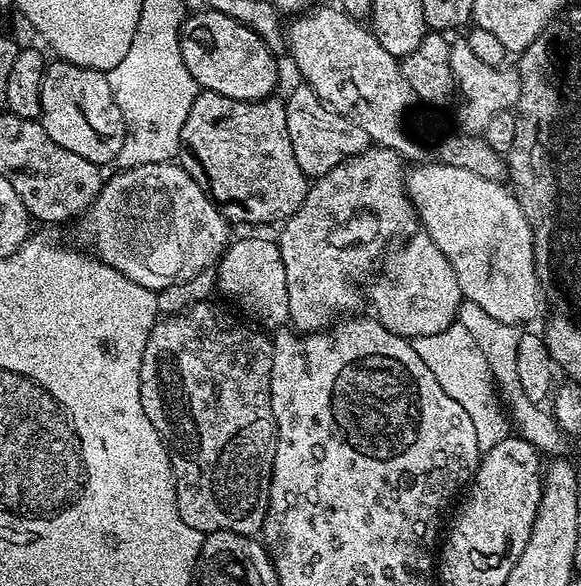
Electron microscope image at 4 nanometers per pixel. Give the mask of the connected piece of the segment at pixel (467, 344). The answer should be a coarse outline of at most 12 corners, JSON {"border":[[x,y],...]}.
{"border":[[455,321],[413,340],[485,453],[508,438],[490,366]]}

